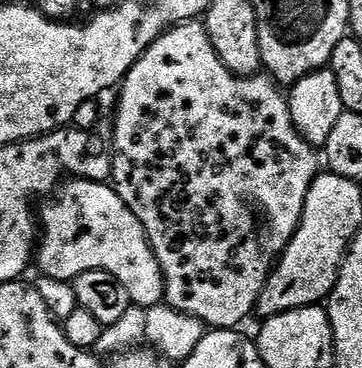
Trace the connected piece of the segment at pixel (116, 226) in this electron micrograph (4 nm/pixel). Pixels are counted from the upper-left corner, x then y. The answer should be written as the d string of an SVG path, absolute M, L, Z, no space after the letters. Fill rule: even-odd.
M69 178L47 200L48 203L41 211L38 211L38 223L42 230L38 235L38 250L34 255L35 266L40 266L39 274L50 278L58 278L74 281L82 273L87 271L105 271L118 281L122 281L126 293L130 293L133 304L145 309L164 303L164 274L158 265L158 261L152 252L152 246L148 243L146 233L130 213L130 209L118 197L115 187L108 183L95 183L89 179Z

